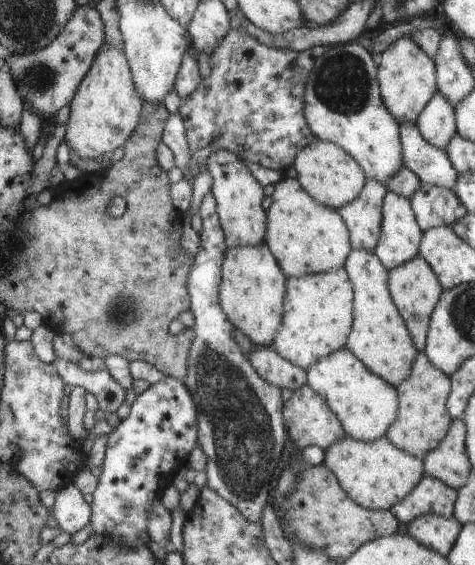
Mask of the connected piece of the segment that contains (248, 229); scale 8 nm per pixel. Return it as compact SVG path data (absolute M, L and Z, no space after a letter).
M219 150L208 159L206 167L214 182L211 193L217 204L217 215L224 232L227 248L256 247L256 245L265 243L267 213L262 208L265 195L263 187L254 178L247 165L234 153Z

